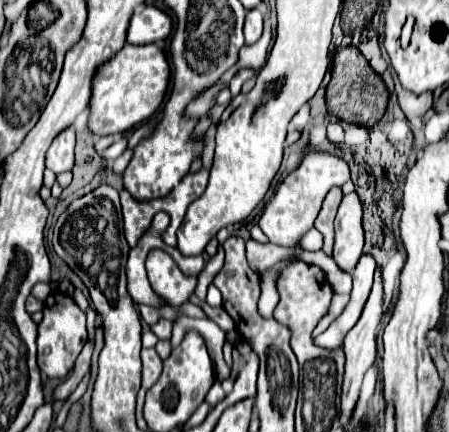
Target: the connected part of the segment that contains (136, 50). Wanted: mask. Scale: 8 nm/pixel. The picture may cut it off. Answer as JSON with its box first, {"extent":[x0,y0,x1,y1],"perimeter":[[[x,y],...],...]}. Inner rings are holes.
{"extent":[88,43,170,135],"perimeter":[[[126,43],[112,59],[108,59],[100,69],[96,69],[96,77],[92,79],[92,99],[90,99],[90,117],[88,131],[92,135],[114,135],[124,133],[146,119],[150,119],[164,99],[164,91],[168,87],[170,67],[162,49],[154,43],[150,45],[130,45]]]}

